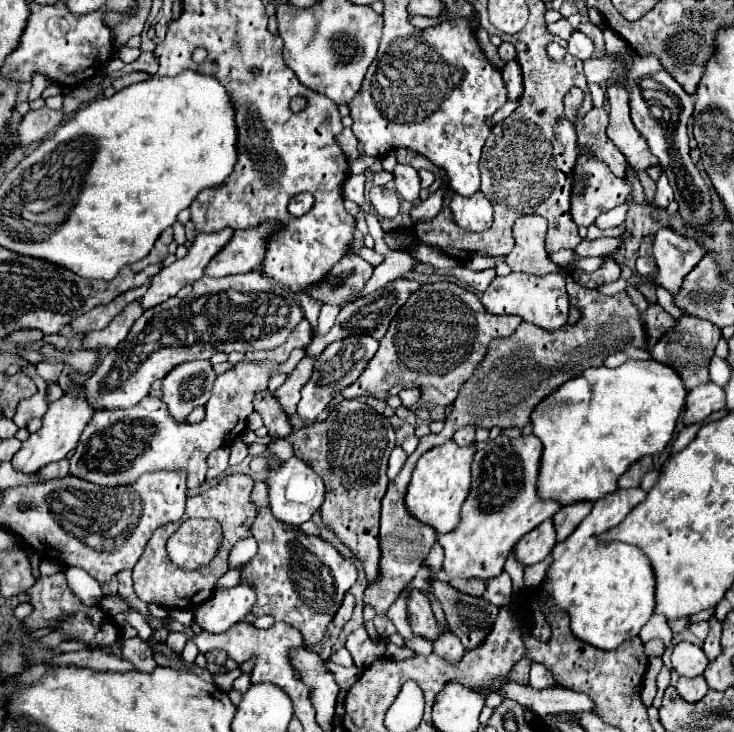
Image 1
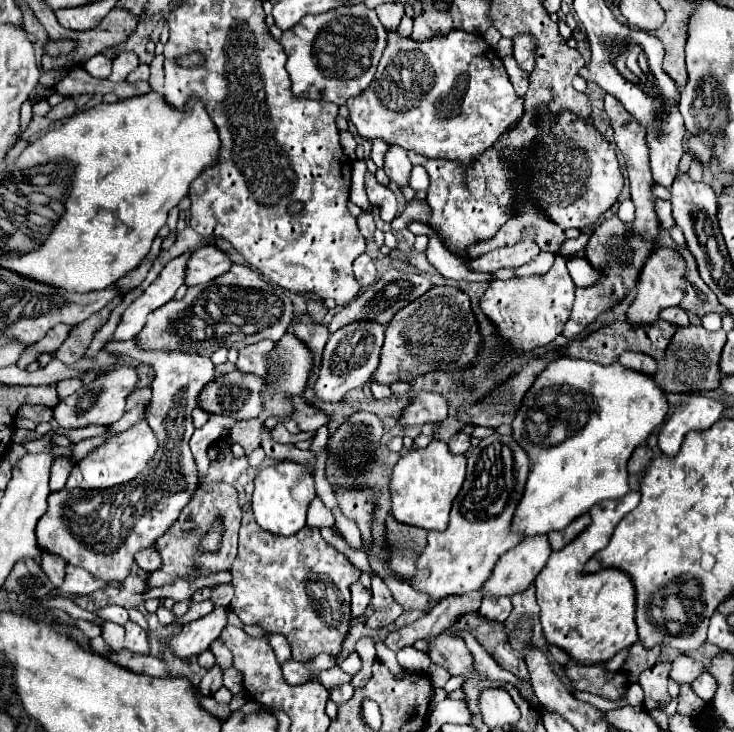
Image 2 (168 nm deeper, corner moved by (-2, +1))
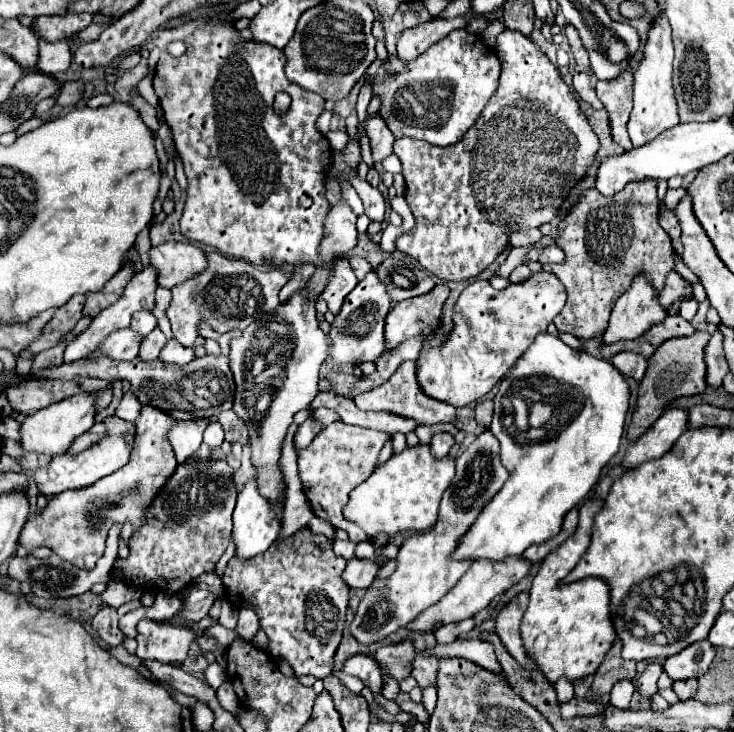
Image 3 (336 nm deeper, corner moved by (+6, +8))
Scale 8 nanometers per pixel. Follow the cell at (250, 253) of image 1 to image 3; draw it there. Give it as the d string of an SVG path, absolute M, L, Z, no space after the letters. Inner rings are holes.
M161 243L149 249L149 265L157 269L159 287L175 287L207 267L205 253L193 243Z

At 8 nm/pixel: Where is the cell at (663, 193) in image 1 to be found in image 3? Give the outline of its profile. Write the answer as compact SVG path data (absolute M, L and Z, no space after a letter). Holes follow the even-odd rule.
M663 11L651 21L651 29L647 33L647 41L643 47L643 59L633 71L635 79L635 95L633 95L633 111L629 117L629 137L633 147L641 147L643 143L649 143L659 133L663 133L669 127L675 127L679 123L677 115L677 101L673 97L673 43L671 43L671 27Z

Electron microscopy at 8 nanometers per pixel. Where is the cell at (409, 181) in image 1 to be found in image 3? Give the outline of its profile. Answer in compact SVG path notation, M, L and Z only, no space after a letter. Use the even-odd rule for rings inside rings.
M367 115L367 119L365 119L365 133L369 137L371 153L373 153L373 161L375 163L381 163L387 155L393 153L395 137L387 129L387 123L383 123L383 119L379 115L373 115L373 117Z

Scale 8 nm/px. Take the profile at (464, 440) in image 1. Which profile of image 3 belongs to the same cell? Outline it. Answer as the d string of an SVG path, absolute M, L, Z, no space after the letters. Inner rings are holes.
M435 433L429 447L431 447L431 455L435 455L435 459L443 459L449 453L449 449L453 447L453 435L451 433Z

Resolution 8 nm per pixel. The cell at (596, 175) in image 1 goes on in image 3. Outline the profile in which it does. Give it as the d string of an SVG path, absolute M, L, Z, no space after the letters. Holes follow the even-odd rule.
M505 29L495 43L495 53L501 61L501 77L499 77L499 87L493 93L493 97L489 99L487 107L483 109L483 113L479 115L479 119L475 121L475 125L463 135L463 139L455 145L447 145L447 147L439 147L439 145L431 145L427 141L415 141L415 139L397 139L393 143L393 153L401 159L401 167L403 167L403 177L405 177L405 201L411 207L411 213L415 217L415 227L409 233L403 233L395 239L395 249L401 253L411 255L413 259L417 259L421 263L423 269L427 269L429 273L433 273L435 277L443 279L443 281L465 281L465 279L473 279L477 277L481 271L485 271L499 253L503 253L503 249L509 245L509 235L513 231L519 229L531 229L531 227L539 227L543 223L549 223L555 215L557 209L563 203L563 197L567 195L569 187L573 187L583 175L585 171L591 167L595 153L599 149L599 139L593 133L593 129L589 127L585 115L579 111L579 103L573 97L573 93L569 91L569 87L563 83L559 69L549 61L549 57L539 49L539 45L535 45L529 37L523 37L519 31L511 31Z

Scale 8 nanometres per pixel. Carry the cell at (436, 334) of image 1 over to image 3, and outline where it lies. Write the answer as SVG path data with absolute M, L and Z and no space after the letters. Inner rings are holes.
M435 285L429 293L395 303L387 315L385 347L397 347L403 339L425 335L431 339L439 327L441 307L449 295L445 285Z

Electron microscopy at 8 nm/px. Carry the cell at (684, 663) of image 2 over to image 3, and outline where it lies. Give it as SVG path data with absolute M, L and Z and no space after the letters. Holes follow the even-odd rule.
M703 639L703 641L697 641L689 647L685 647L677 655L667 657L663 663L663 669L673 681L699 679L701 675L707 673L713 657L715 657L713 645L707 643L707 639Z

